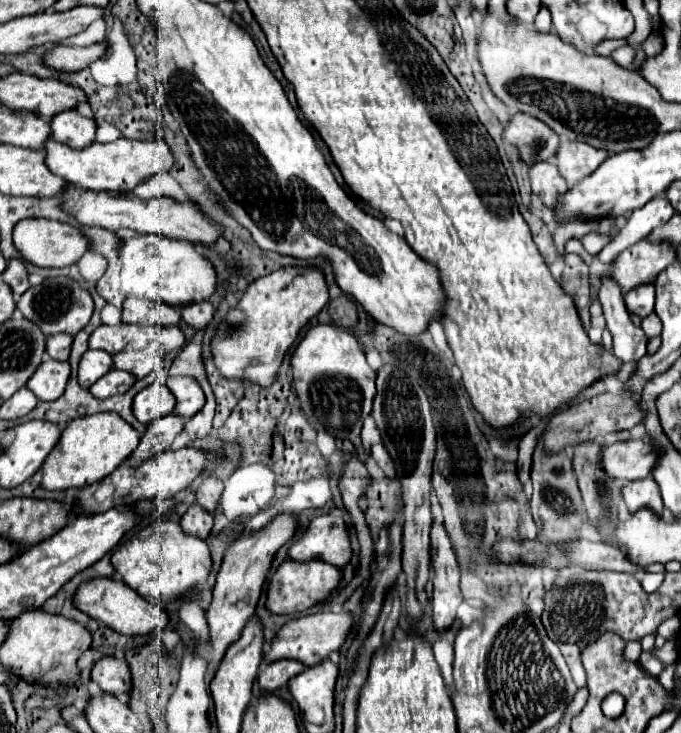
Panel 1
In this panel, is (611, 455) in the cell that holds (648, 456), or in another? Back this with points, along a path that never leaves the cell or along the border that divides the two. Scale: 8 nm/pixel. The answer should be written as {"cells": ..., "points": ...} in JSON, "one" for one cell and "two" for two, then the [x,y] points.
{"cells":"one","points":[[627,471]]}

